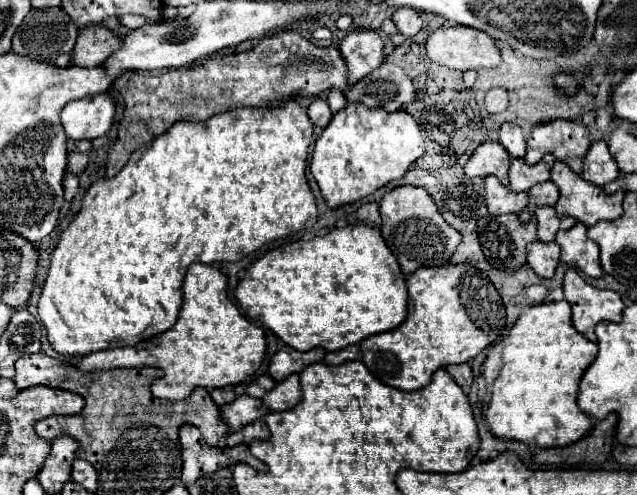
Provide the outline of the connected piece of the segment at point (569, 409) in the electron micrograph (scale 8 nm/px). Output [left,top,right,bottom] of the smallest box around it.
[485,299,597,447]

